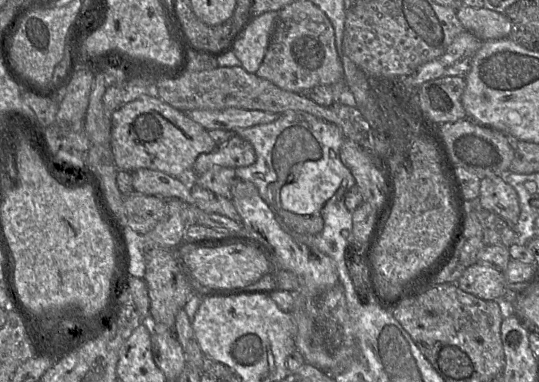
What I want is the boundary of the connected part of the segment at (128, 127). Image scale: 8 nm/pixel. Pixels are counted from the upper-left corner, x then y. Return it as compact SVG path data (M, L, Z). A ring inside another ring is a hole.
M142 95L112 113L111 148L118 171L142 168L158 170L172 177L186 177L201 154L217 149L208 131L182 111L158 96Z

